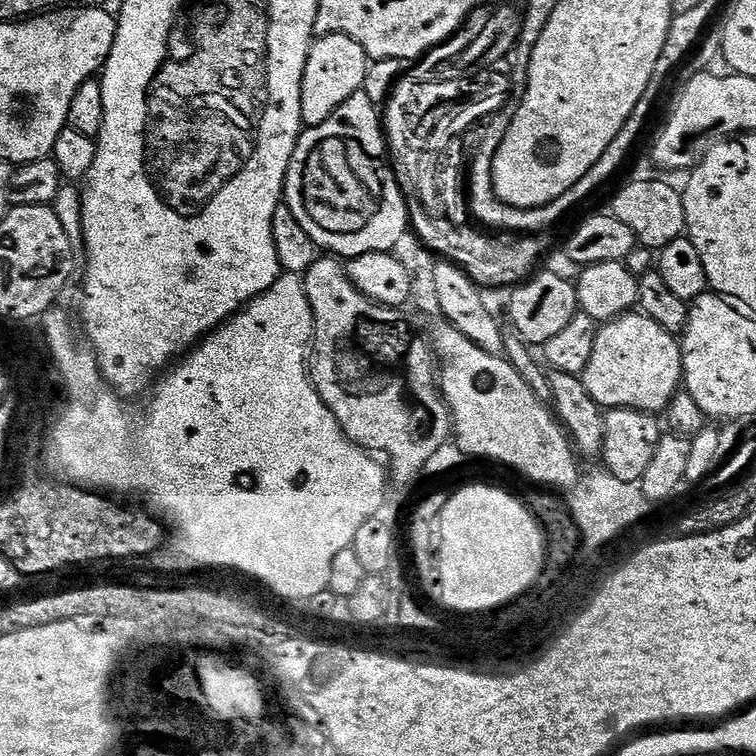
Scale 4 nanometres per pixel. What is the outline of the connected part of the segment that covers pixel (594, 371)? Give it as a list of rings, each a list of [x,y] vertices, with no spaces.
[[[636,310],[607,321],[597,331],[594,354],[582,377],[590,398],[604,410],[633,408],[639,412],[663,413],[682,388],[684,355],[680,353],[680,345],[677,337]]]

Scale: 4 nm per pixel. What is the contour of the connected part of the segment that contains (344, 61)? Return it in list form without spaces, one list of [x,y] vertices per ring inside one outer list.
[[[334,34],[313,39],[312,48],[306,58],[306,70],[302,74],[304,124],[313,128],[326,122],[326,118],[330,118],[330,114],[334,114],[334,110],[338,110],[342,102],[346,102],[363,89],[369,67],[370,61],[362,46],[358,46],[358,42],[354,42],[348,36]]]

